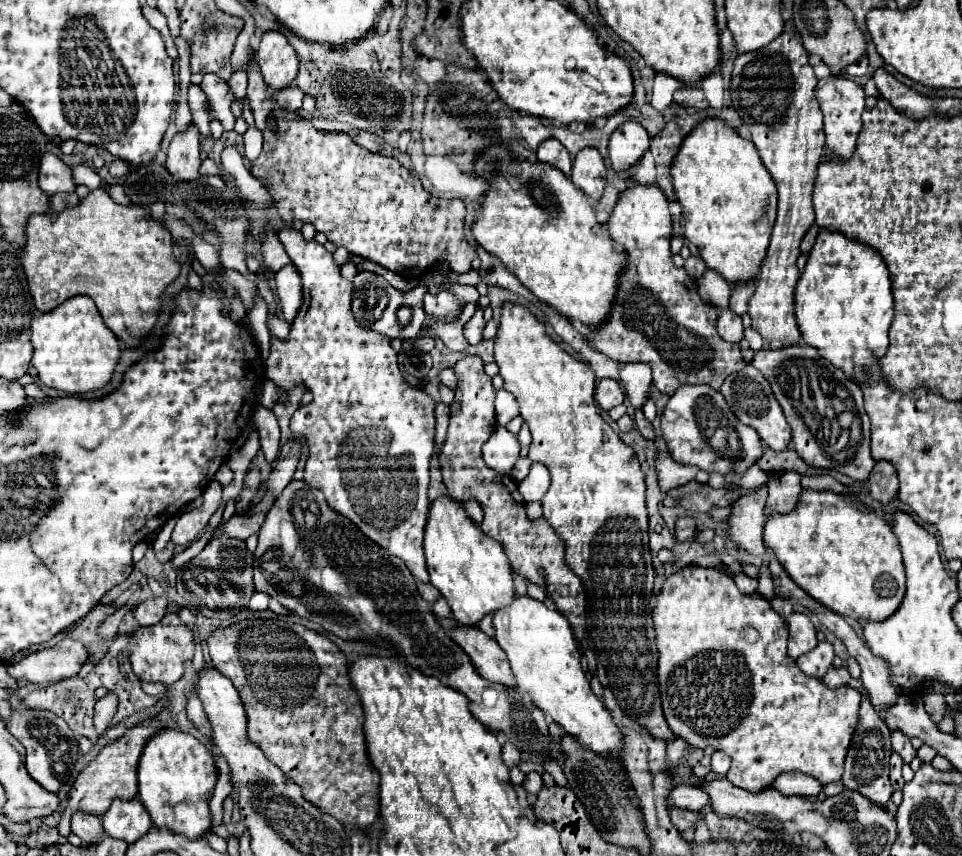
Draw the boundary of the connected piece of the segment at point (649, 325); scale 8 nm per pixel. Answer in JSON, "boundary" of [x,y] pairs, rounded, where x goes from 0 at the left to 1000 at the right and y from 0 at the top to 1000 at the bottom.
{"boundary":[[[657,215],[649,224],[642,227],[642,236],[634,248],[630,259],[634,278],[640,287],[644,287],[651,297],[649,315],[642,322],[640,341],[653,341],[651,350],[638,350],[634,369],[620,383],[613,383],[613,393],[609,402],[636,421],[642,423],[672,423],[678,428],[678,446],[688,458],[699,463],[709,449],[736,449],[740,453],[748,453],[753,442],[761,435],[773,430],[773,418],[769,414],[767,402],[751,397],[740,376],[744,374],[744,360],[734,355],[726,341],[723,329],[713,320],[713,315],[701,311],[696,297],[699,280],[699,252],[694,248],[694,234],[682,215]]]}

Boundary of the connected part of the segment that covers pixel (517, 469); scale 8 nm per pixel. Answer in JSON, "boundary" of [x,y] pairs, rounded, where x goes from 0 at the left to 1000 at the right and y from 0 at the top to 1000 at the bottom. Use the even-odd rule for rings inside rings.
{"boundary":[[[540,534],[531,551],[532,558],[536,560],[536,563],[543,562],[549,555],[552,541],[549,534]]]}

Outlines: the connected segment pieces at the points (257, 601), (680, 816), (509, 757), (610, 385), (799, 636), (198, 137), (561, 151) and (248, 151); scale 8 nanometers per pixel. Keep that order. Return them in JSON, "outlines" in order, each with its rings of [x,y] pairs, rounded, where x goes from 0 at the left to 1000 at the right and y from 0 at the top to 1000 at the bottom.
{"outlines":[[[[264,692],[258,706],[260,713],[277,713],[279,710],[279,696],[274,692]]],[[[696,944],[696,958],[703,963],[703,967],[705,967],[709,974],[717,974],[730,956],[732,956],[730,949],[713,949],[713,946]]],[[[528,867],[524,869],[524,874],[522,874],[522,888],[524,888],[524,893],[528,895],[528,897],[534,897],[534,895],[538,895],[538,888],[541,886],[541,881],[538,881],[538,876],[536,876],[536,871],[530,871]]],[[[626,442],[622,446],[622,451],[620,451],[617,465],[620,465],[620,470],[624,472],[626,479],[634,479],[634,477],[638,477],[638,474],[642,474],[642,472],[649,470],[651,458],[647,456],[647,451],[640,444]]],[[[823,715],[819,720],[819,764],[823,769],[830,769],[832,764],[838,764],[840,759],[848,757],[850,745],[848,745],[848,734],[846,729],[840,724],[838,717],[832,715]]],[[[198,143],[193,152],[187,152],[181,157],[177,173],[175,173],[175,187],[173,196],[183,210],[200,210],[206,208],[208,196],[208,173],[210,173],[210,157]]],[[[570,161],[565,164],[561,171],[559,171],[559,187],[561,189],[570,189],[572,194],[578,194],[580,199],[584,199],[588,206],[593,203],[593,194],[595,194],[595,187],[593,187],[593,180],[590,175],[578,164],[578,161]]],[[[259,150],[253,158],[254,161],[254,182],[264,189],[272,176],[273,159],[269,152]]]]}

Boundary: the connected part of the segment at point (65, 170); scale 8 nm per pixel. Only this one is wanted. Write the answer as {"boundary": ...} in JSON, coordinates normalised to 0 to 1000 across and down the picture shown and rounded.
{"boundary":[[[48,178],[42,187],[40,215],[50,229],[60,227],[60,224],[75,224],[77,210],[75,210],[75,203],[73,203],[73,194],[67,192],[60,182]]]}

